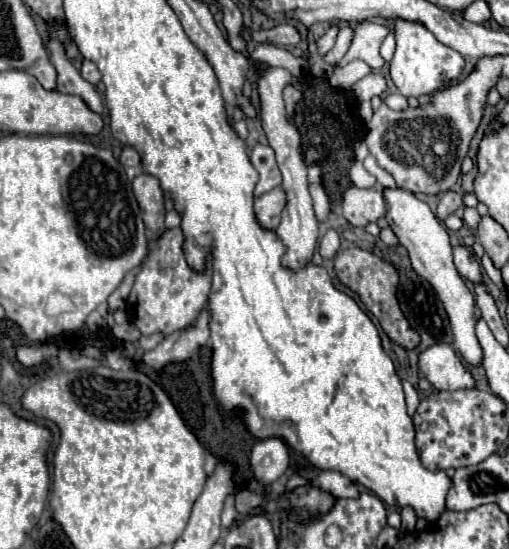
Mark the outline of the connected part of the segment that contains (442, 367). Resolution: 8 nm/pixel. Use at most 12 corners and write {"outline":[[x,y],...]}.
{"outline":[[450,344],[420,354],[436,390],[474,388],[470,368]]}

